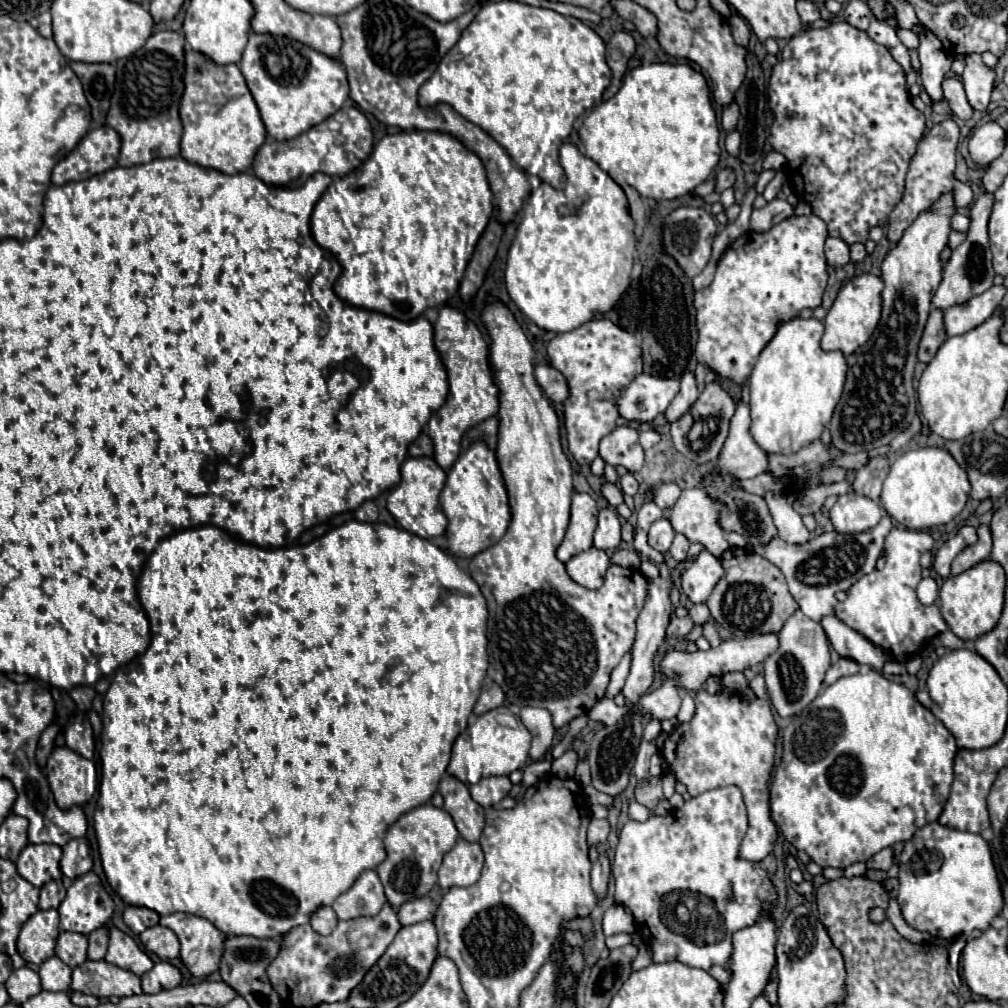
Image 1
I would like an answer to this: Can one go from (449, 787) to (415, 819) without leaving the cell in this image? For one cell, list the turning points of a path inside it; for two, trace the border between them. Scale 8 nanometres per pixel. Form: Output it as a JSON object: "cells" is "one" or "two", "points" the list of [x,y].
{"cells":"two","points":[[431,803],[436,808],[443,808],[450,814],[458,829],[459,837]]}

